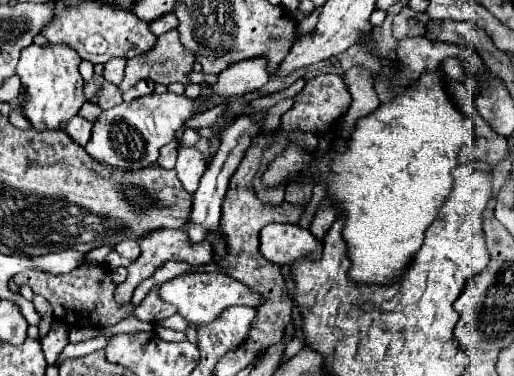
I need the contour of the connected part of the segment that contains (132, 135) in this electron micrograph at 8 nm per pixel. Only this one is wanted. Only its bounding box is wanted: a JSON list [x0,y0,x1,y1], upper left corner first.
[85,93,195,171]

